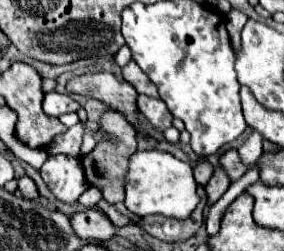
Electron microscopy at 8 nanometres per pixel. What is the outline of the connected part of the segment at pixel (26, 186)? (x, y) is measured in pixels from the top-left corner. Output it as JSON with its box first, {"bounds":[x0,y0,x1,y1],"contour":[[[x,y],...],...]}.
{"bounds":[19,175,37,199],"contour":[[[27,175],[19,179],[19,191],[21,191],[21,195],[27,197],[27,199],[37,199],[37,187],[35,187],[33,179],[29,179]]]}

